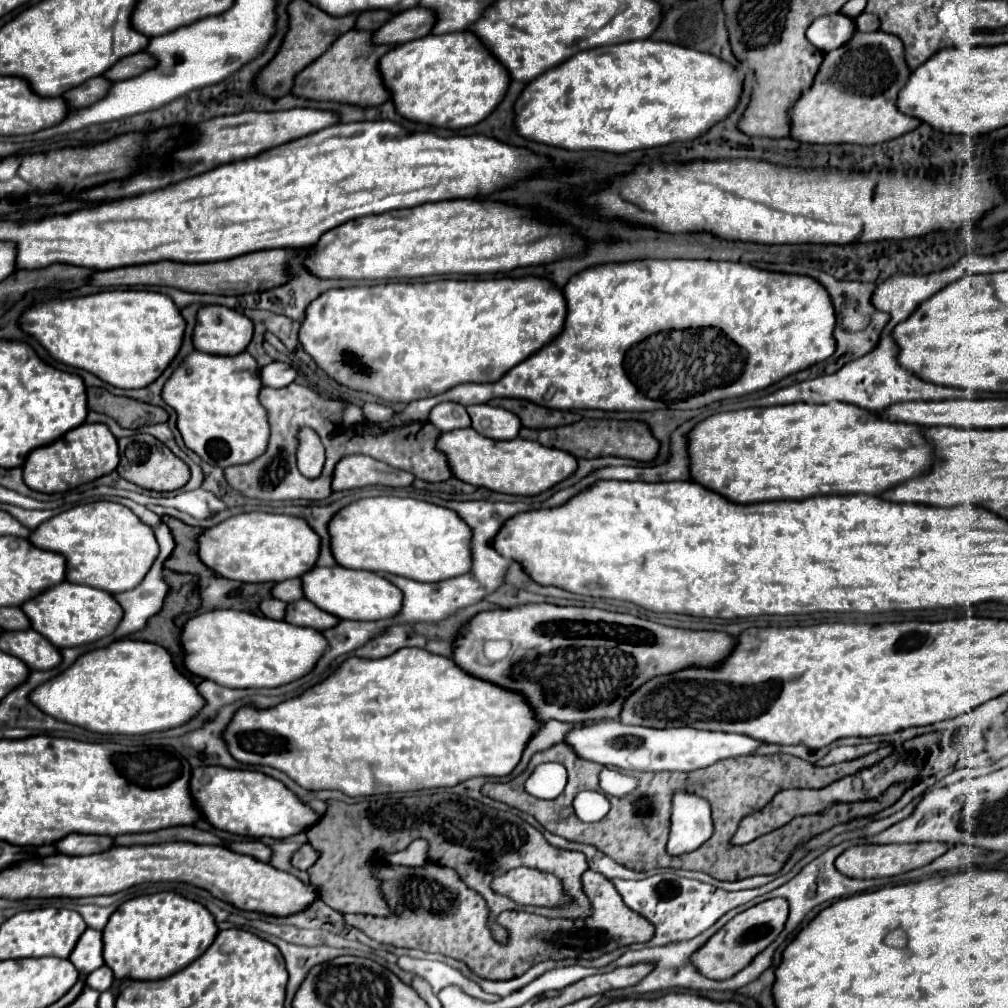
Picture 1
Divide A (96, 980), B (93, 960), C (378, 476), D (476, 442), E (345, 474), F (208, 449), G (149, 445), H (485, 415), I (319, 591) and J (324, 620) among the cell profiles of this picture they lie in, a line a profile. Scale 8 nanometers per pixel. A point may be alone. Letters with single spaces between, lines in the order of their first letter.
A
B
C E
D
F
G
H
I
J

